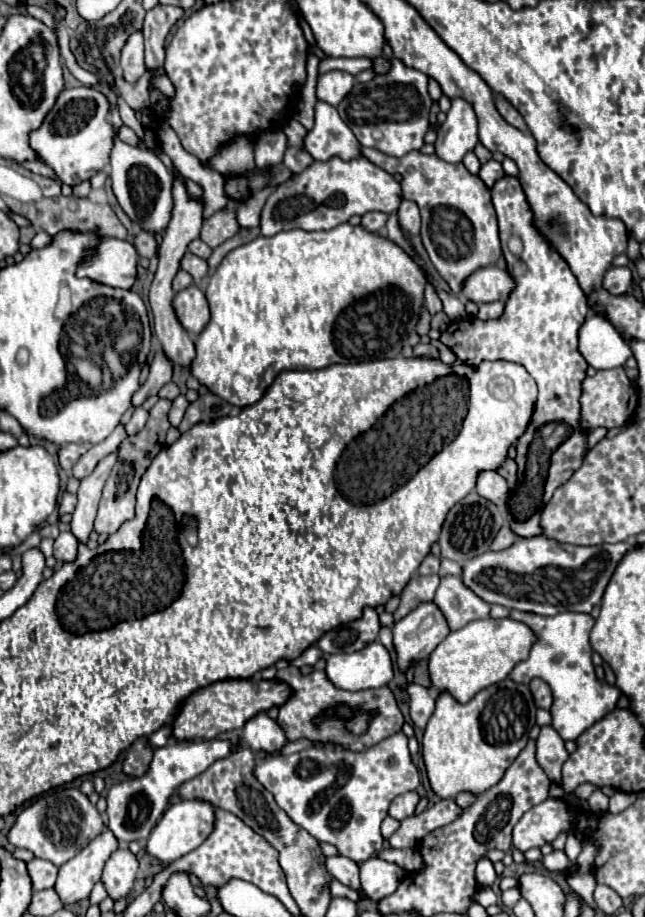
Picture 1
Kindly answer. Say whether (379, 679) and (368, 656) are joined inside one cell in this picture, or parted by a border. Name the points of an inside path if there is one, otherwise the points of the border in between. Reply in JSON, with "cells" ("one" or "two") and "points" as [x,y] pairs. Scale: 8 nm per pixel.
{"cells":"one","points":[[376,667]]}

